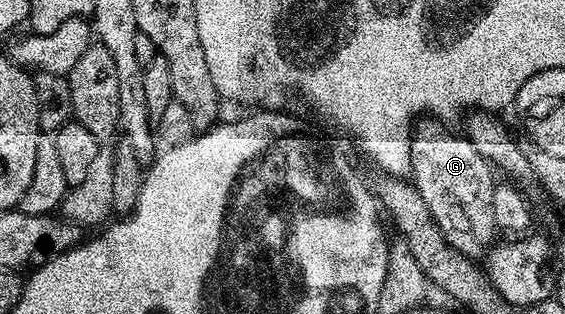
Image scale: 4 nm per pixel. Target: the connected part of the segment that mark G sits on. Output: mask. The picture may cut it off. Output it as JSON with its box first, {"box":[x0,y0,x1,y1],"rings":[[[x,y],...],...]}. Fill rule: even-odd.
{"box":[407,121,498,259],"rings":[[[440,121],[424,122],[427,122],[424,126],[417,124],[412,127],[411,141],[407,146],[407,156],[412,165],[423,160],[423,184],[418,185],[423,204],[427,204],[439,232],[443,232],[451,248],[463,252],[466,258],[480,259],[494,245],[493,234],[498,233],[495,212],[491,209],[494,167],[475,152],[468,138],[444,130]]]}

